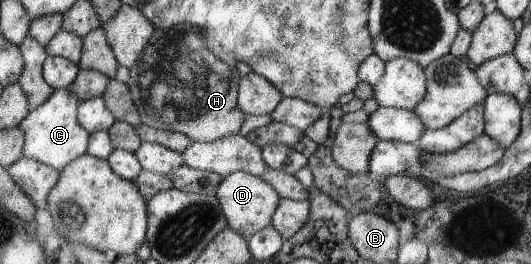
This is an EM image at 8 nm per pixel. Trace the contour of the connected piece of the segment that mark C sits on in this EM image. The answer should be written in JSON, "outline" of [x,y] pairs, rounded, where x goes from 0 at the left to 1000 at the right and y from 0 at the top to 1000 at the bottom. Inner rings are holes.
{"outline":[[[117,337],[102,341],[102,356],[87,386],[66,417],[56,417],[55,439],[40,473],[43,508],[49,511],[43,591],[117,652],[130,614],[162,583],[169,545],[169,500],[147,462],[147,409],[153,394],[141,356]]]}

